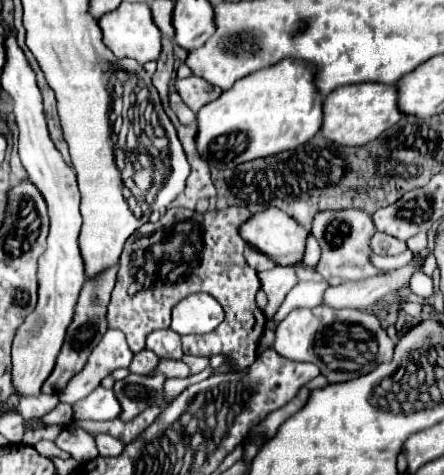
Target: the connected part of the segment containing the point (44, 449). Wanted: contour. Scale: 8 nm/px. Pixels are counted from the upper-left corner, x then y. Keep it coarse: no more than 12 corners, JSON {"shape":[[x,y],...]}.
{"shape":[[47,439],[35,445],[41,455],[69,457],[65,451],[57,449],[53,441]]}

